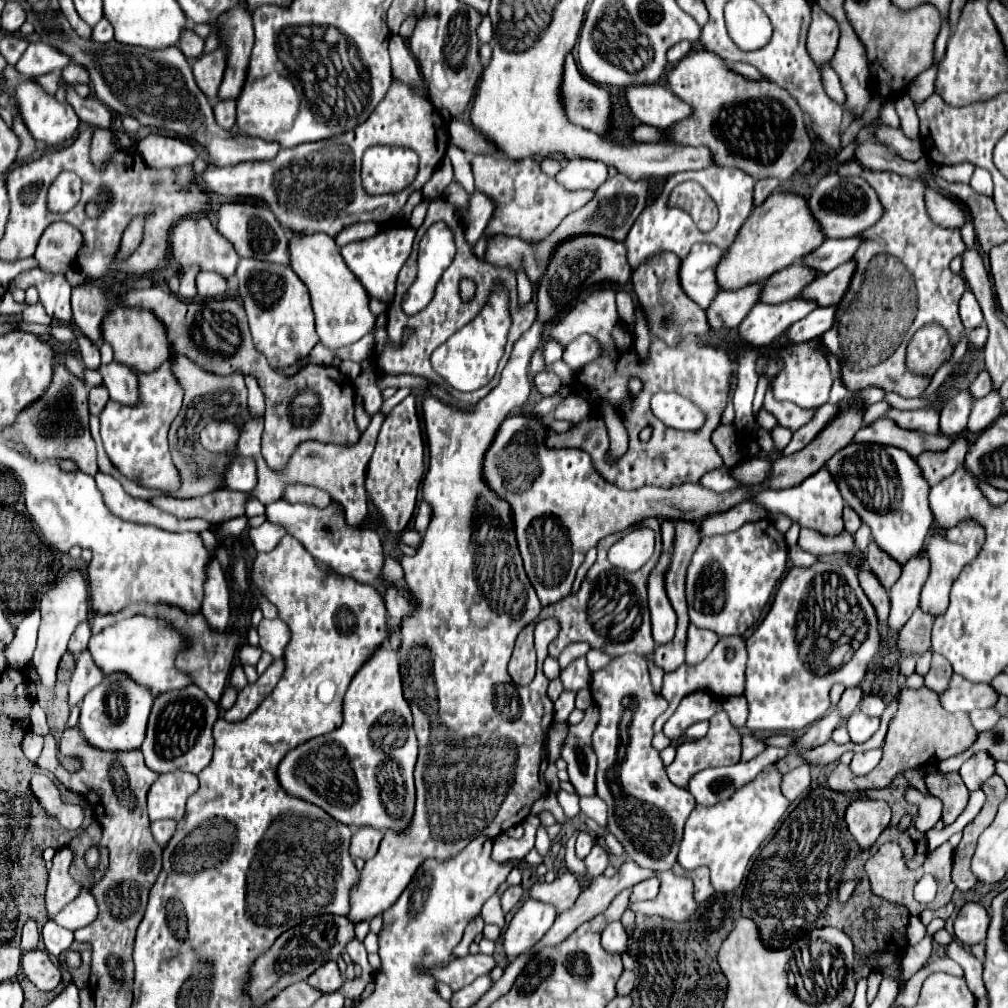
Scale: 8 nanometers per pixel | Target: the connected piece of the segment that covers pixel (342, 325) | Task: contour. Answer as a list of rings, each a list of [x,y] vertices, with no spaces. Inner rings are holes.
[[[315,233],[305,237],[293,235],[289,243],[289,251],[291,251],[293,271],[299,275],[299,279],[307,285],[311,293],[311,303],[313,303],[315,323],[321,343],[335,350],[343,345],[351,345],[361,337],[373,333],[375,353],[379,355],[387,347],[387,329],[375,325],[375,315],[369,311],[369,295],[363,289],[363,285],[359,285],[359,279],[345,267],[345,261],[335,241],[325,233]]]

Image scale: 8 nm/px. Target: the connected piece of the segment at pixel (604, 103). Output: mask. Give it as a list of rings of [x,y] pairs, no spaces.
[[[569,53],[565,59],[565,75],[563,75],[563,101],[567,109],[569,121],[591,129],[593,133],[605,135],[609,129],[611,101],[607,89],[585,79]]]

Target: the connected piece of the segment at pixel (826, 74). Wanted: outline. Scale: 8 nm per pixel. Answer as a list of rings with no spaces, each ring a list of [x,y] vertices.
[[[825,65],[825,67],[821,69],[821,77],[823,77],[823,87],[825,87],[827,95],[829,95],[835,103],[843,105],[843,103],[845,103],[845,93],[843,93],[841,83],[839,83],[839,79],[837,79],[837,73],[831,69],[831,65]]]

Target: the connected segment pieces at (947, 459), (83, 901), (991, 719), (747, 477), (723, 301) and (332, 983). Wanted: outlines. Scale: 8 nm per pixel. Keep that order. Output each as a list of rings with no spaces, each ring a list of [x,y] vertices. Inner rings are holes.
[[[959,437],[953,441],[953,445],[951,445],[951,449],[947,449],[947,453],[921,453],[915,459],[921,469],[921,475],[929,483],[929,487],[933,487],[939,481],[943,481],[945,477],[949,477],[963,463],[967,445],[969,443],[963,437]]]
[[[83,889],[77,899],[67,903],[53,921],[65,929],[79,929],[83,925],[89,925],[97,917],[97,905],[95,899],[89,895],[89,889]]]
[[[977,709],[969,713],[969,719],[977,731],[987,731],[995,727],[995,723],[999,721],[999,715],[995,713],[995,709],[985,709],[985,711]]]
[[[751,457],[745,459],[733,467],[729,467],[729,475],[739,481],[739,483],[749,483],[749,485],[759,485],[759,481],[767,479],[767,469],[771,469],[771,461],[763,457]]]
[[[747,285],[737,291],[721,291],[715,295],[711,305],[705,309],[709,327],[715,329],[737,329],[743,317],[759,301],[759,285]],[[719,321],[719,327],[715,323]]]
[[[329,961],[327,965],[321,965],[309,979],[307,983],[313,989],[319,989],[321,993],[333,993],[339,991],[343,985],[343,975],[339,973],[339,967],[335,961]]]

